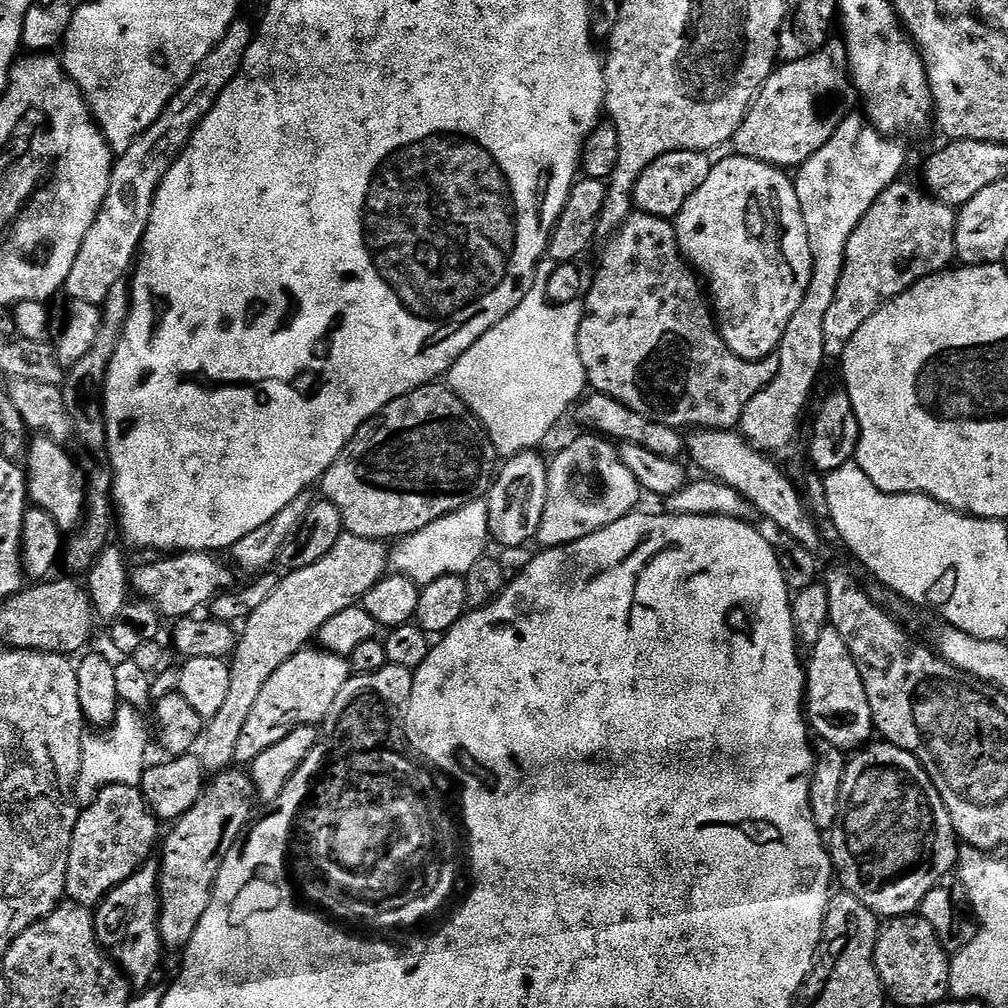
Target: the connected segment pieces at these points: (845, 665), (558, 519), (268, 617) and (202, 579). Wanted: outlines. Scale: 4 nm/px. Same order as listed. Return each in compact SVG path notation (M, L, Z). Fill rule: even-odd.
M829 626L818 634L818 642L810 646L809 652L812 653L806 656L806 719L811 731L830 742L830 746L845 750L867 745L874 736L870 698L866 698L866 686L862 686L862 674L858 674L850 646L846 646L836 628Z
M584 435L588 436L570 441L548 464L546 510L535 538L541 549L569 544L637 511L642 489L620 456L620 448L603 435Z
M345 531L330 554L310 566L302 566L302 570L281 575L278 586L274 586L274 594L270 594L239 629L236 649L228 666L230 687L226 690L226 699L218 714L206 721L204 733L200 735L198 755L205 773L221 772L235 761L238 737L246 727L250 709L258 702L258 694L262 694L262 686L270 682L278 666L290 662L294 654L309 647L334 614L342 614L342 610L357 607L363 601L370 586L377 584L389 571L389 551L389 545L383 540L358 538L358 534Z
M177 552L175 554L164 554L156 559L160 560L154 561L153 564L140 564L137 568L135 565L131 569L130 588L139 599L151 600L161 617L168 619L169 616L169 621L175 622L183 616L199 613L201 611L199 608L203 604L204 607L211 605L221 592L233 587L232 572L220 561L219 555L210 552Z

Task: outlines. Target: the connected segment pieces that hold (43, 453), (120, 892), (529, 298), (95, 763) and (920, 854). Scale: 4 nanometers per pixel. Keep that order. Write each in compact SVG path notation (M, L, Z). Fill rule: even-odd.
M40 434L31 441L30 451L26 456L26 475L28 478L28 498L35 507L46 510L50 518L58 522L61 533L69 533L80 527L84 510L84 477L78 471L78 464L57 440ZM37 439L37 440L36 440ZM28 462L28 464L27 464Z
M155 859L147 860L140 869L126 882L122 882L110 894L100 901L95 909L96 937L108 955L116 961L117 966L124 971L133 989L143 990L153 983L156 971L164 960L166 949L160 937L160 866Z
M538 282L509 316L502 318L498 326L486 330L486 334L482 334L482 338L478 338L478 342L474 342L474 346L448 369L448 387L484 423L484 429L501 457L511 458L540 446L536 444L542 443L551 434L552 427L567 412L569 415L573 405L585 395L588 375L578 354L578 330L583 317L584 309L579 303L552 303L548 299L547 283Z
M120 706L116 718L101 736L85 735L80 774L76 778L76 794L80 798L91 798L108 784L139 785L146 769L144 755L148 752L148 732L137 709Z
M887 742L869 743L867 746L861 747L855 753L856 757L851 757L846 766L846 774L842 778L842 794L838 798L838 818L834 822L834 826L830 830L830 855L832 858L832 866L835 875L842 883L843 891L849 892L852 896L857 896L870 911L875 912L877 917L891 918L894 916L911 916L919 909L922 898L926 898L926 894L930 894L930 890L934 890L934 886L942 877L949 875L957 867L960 858L960 848L958 847L958 837L952 819L948 813L948 807L942 802L942 798L938 794L938 790L934 786L934 782L922 765L920 760L914 758L914 754L910 754L906 750L902 750L898 746Z

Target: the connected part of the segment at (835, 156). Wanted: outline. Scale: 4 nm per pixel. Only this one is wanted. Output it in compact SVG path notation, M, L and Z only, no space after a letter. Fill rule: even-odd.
M850 114L834 130L834 138L818 150L818 154L811 156L806 163L801 164L794 176L798 202L802 206L802 218L806 218L806 234L810 238L810 254L812 255L812 277L810 286L806 290L806 298L794 318L790 318L790 326L786 326L786 334L782 334L782 342L778 349L780 365L778 374L750 402L746 402L746 410L740 415L739 431L760 451L776 454L778 450L784 450L791 446L800 432L800 415L816 388L816 379L820 376L820 367L826 363L824 347L822 346L822 325L826 319L826 313L830 306L834 306L834 294L838 290L838 282L842 278L844 259L846 258L846 242L850 234L866 218L866 210L874 206L874 202L890 185L901 179L900 171L908 160L908 148L903 144L903 139L893 138L885 134L875 126L870 126L869 121L863 115Z

